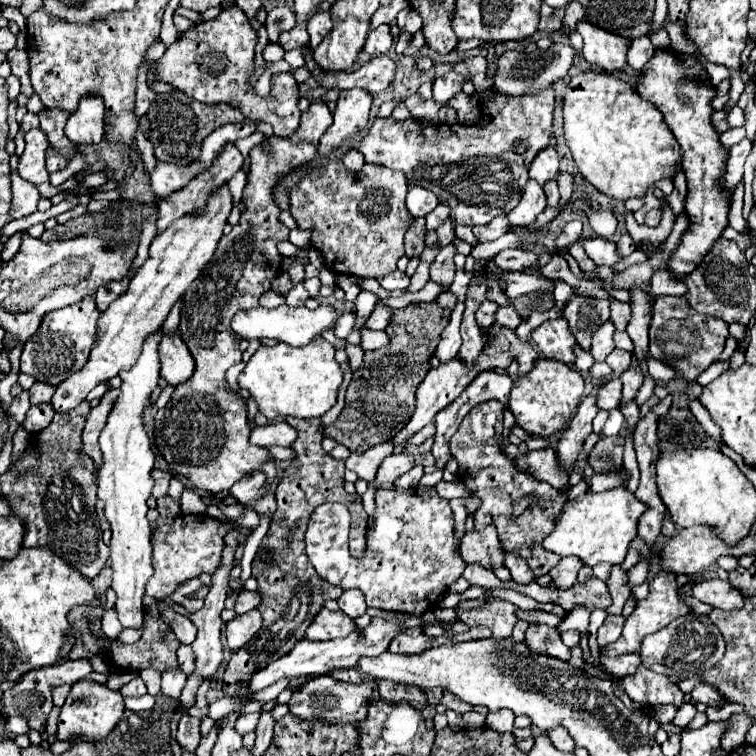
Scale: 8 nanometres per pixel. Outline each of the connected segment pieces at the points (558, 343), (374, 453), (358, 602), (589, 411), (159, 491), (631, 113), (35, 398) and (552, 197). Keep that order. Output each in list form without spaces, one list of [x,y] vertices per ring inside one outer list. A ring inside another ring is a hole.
[[[545,320],[531,332],[531,338],[545,358],[559,360],[569,366],[575,362],[573,354],[575,338],[569,332],[567,320]]]
[[[385,442],[385,444],[379,444],[379,446],[373,446],[361,454],[351,454],[347,460],[345,460],[345,466],[347,470],[353,470],[359,478],[367,480],[367,482],[373,482],[375,476],[377,476],[377,468],[379,464],[393,452],[393,444],[391,442]]]
[[[345,590],[341,596],[339,596],[339,608],[351,616],[351,618],[357,618],[361,614],[367,612],[367,604],[365,604],[365,596],[359,592],[359,590]]]
[[[601,384],[593,386],[593,390],[583,398],[583,402],[577,408],[577,414],[573,416],[573,420],[569,422],[567,430],[563,432],[563,436],[559,440],[557,456],[559,456],[561,466],[565,466],[567,470],[573,468],[573,464],[577,460],[577,454],[581,450],[581,444],[591,434],[591,422],[599,412],[599,408],[595,404],[595,396],[597,396],[599,388],[601,388]]]
[[[153,470],[153,480],[155,480],[153,498],[161,498],[167,494],[167,488],[169,488],[169,482],[173,480],[173,474],[167,470]]]
[[[587,70],[583,74],[573,76],[567,86],[567,94],[563,96],[563,118],[565,118],[565,142],[571,148],[579,172],[599,192],[611,196],[613,200],[641,196],[653,182],[675,174],[673,166],[679,160],[681,150],[675,136],[671,136],[671,130],[667,128],[663,114],[651,102],[639,98],[633,86],[615,78],[613,74]]]
[[[35,382],[31,388],[29,388],[29,396],[31,396],[31,404],[41,404],[41,402],[49,402],[53,392],[55,392],[57,386],[53,384],[43,384],[43,382]]]
[[[551,180],[551,182],[547,182],[545,186],[543,186],[543,190],[545,190],[545,196],[547,196],[547,206],[557,206],[559,204],[559,190],[557,190],[557,182],[555,180]]]

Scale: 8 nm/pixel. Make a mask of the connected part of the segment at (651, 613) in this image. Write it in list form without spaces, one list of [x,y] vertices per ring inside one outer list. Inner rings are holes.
[[[659,572],[651,582],[649,582],[649,596],[645,600],[641,600],[637,604],[637,608],[633,610],[633,614],[625,620],[625,626],[623,626],[623,634],[621,638],[611,644],[611,646],[605,646],[601,648],[601,654],[603,656],[619,656],[623,652],[637,652],[639,650],[639,644],[643,642],[643,638],[647,634],[653,634],[653,632],[659,632],[661,628],[665,628],[667,624],[671,624],[675,618],[679,616],[685,616],[689,612],[689,608],[679,600],[677,596],[677,580],[675,580],[675,574],[673,572]]]

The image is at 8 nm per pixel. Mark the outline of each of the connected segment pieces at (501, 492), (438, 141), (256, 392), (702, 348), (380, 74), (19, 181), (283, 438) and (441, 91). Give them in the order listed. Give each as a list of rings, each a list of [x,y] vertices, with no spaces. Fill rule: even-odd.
[[[487,400],[471,408],[457,434],[451,438],[451,454],[459,462],[459,480],[473,496],[481,500],[479,510],[473,514],[475,530],[495,526],[503,550],[519,552],[519,556],[531,566],[533,574],[541,576],[561,560],[561,556],[555,556],[555,552],[547,552],[543,548],[543,536],[555,528],[555,520],[559,518],[559,512],[563,512],[567,496],[551,488],[547,482],[535,480],[535,476],[529,472],[515,468],[515,460],[505,454],[503,410],[505,406],[499,400]],[[523,496],[533,496],[533,502],[521,516],[513,516],[513,502]]]
[[[553,86],[527,96],[495,96],[481,104],[483,118],[479,124],[437,124],[437,126],[419,126],[413,118],[409,120],[393,120],[393,118],[375,118],[369,134],[357,144],[357,150],[365,156],[367,164],[379,164],[389,170],[401,170],[411,186],[423,186],[437,194],[439,202],[445,202],[451,208],[453,226],[475,226],[487,224],[499,214],[509,214],[521,198],[523,186],[527,182],[527,170],[531,160],[549,146],[549,138],[553,134],[553,108],[555,108],[555,90]],[[485,160],[497,160],[487,164]],[[499,184],[501,188],[477,188]]]
[[[315,338],[311,344],[295,348],[289,344],[261,346],[245,370],[239,374],[241,388],[247,388],[269,420],[283,418],[319,418],[337,402],[337,392],[343,382],[343,370],[335,360],[335,348],[325,338]]]
[[[657,296],[649,328],[651,358],[671,366],[685,382],[697,382],[697,376],[721,358],[729,336],[727,322],[695,312],[683,296]]]
[[[305,54],[305,64],[309,66],[317,84],[327,90],[331,90],[331,88],[345,90],[345,88],[357,86],[357,88],[363,88],[371,94],[377,94],[393,82],[393,74],[395,74],[395,62],[389,56],[371,58],[367,64],[363,64],[355,72],[329,72],[329,74],[325,74],[323,70],[317,68],[311,54]]]
[[[11,172],[11,184],[13,184],[13,200],[11,200],[9,216],[13,220],[19,220],[37,212],[37,200],[39,200],[37,188],[25,182],[17,172]]]
[[[275,422],[269,426],[255,426],[251,432],[251,444],[267,448],[267,446],[293,446],[297,440],[295,428],[287,422]]]
[[[449,72],[441,78],[435,78],[433,82],[433,100],[439,102],[439,104],[447,104],[455,94],[461,92],[461,86],[463,86],[463,76],[455,74],[455,72]]]

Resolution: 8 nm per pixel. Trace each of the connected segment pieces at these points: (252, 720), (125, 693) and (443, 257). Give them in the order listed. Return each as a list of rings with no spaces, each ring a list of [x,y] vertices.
[[[255,712],[255,714],[239,716],[239,718],[237,718],[237,722],[235,722],[235,732],[237,732],[237,734],[241,734],[241,736],[245,736],[245,734],[253,732],[253,730],[255,730],[255,726],[257,726],[257,720],[259,720],[259,714],[257,714],[257,712]]]
[[[131,680],[120,689],[120,692],[123,697],[140,697],[147,694],[147,688],[143,680]]]
[[[453,244],[445,246],[439,250],[437,258],[431,264],[431,280],[439,286],[443,286],[445,290],[451,288],[453,278],[455,278],[455,266],[453,266],[453,256],[455,256],[455,248]]]

